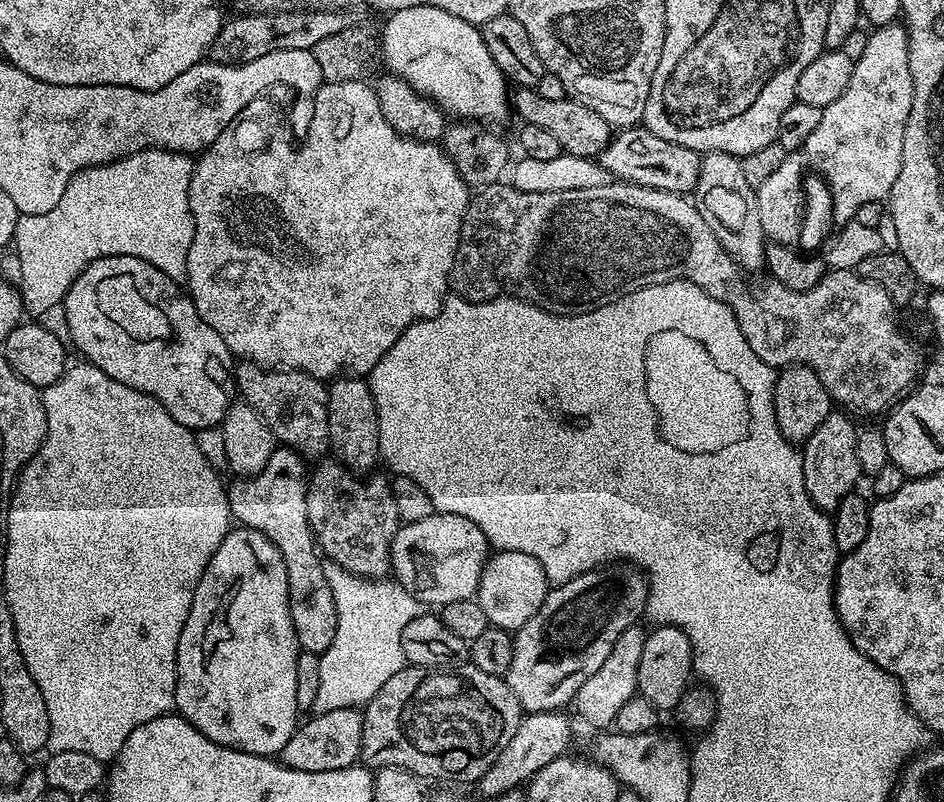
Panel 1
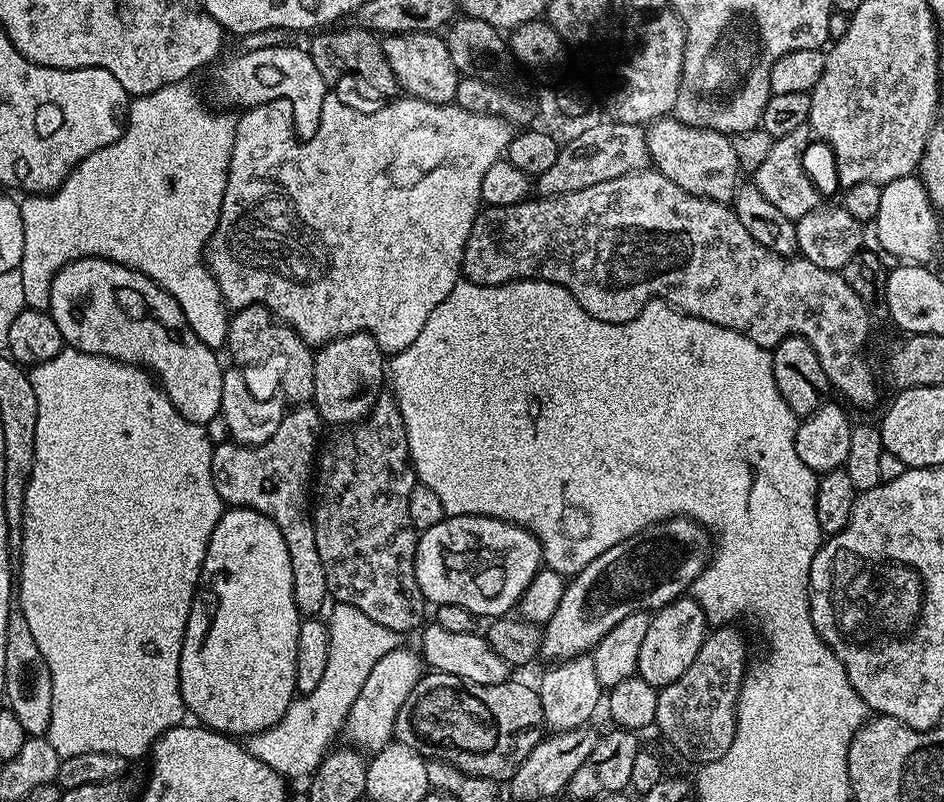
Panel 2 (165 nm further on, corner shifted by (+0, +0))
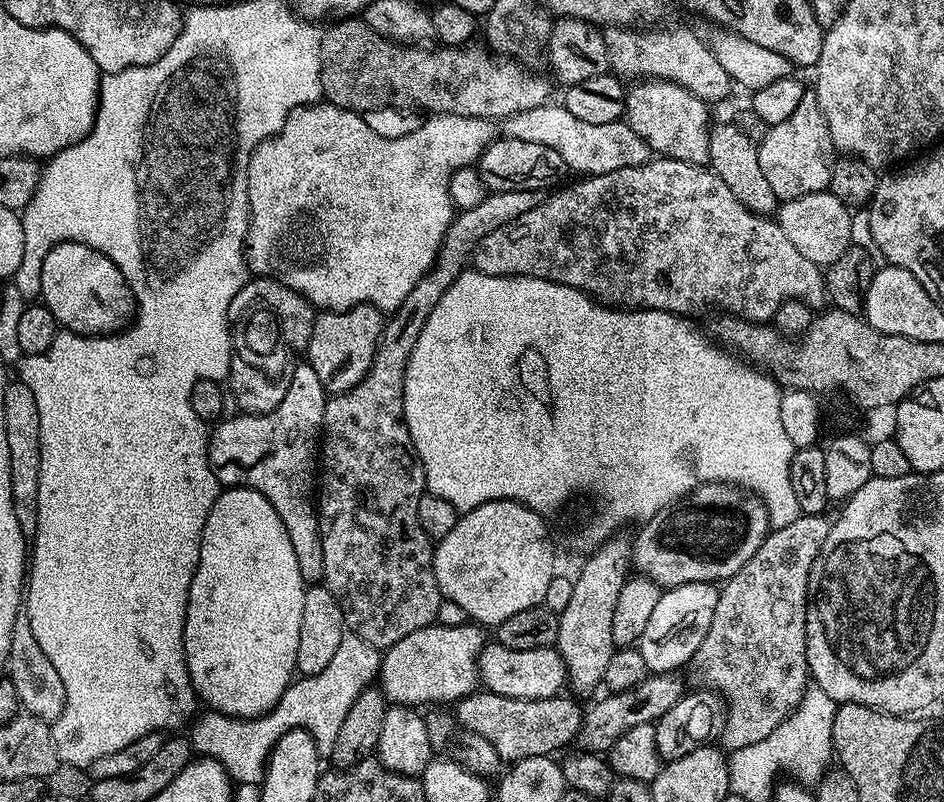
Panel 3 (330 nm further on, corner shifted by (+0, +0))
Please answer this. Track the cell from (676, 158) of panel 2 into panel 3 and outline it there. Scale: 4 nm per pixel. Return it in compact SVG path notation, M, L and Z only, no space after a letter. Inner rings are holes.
M644 78L633 84L636 85L633 88L631 85L624 97L623 119L630 126L630 130L634 130L638 138L645 140L657 157L707 165L710 150L709 105L702 98L690 94L690 90L669 80Z

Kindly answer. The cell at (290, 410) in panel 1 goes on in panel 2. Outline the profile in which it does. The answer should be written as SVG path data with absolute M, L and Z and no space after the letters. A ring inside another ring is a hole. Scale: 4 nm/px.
M255 304L231 313L226 347L228 347L227 355L239 357L239 360L256 360L267 351L281 351L288 358L280 388L283 399L292 406L304 406L311 401L314 394L314 362L316 361L313 349L293 328L277 320L266 306Z

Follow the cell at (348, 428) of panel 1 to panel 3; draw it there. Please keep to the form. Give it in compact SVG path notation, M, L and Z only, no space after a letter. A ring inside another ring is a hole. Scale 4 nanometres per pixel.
M359 304L345 312L321 311L314 322L310 342L306 349L306 363L318 374L325 392L339 394L348 392L370 370L376 353L376 343L384 329L385 313L373 304Z

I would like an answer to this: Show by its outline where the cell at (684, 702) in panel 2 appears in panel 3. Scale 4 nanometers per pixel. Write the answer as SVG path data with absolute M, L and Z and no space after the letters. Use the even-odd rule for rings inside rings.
M799 515L794 522L781 528L772 528L758 546L754 558L738 570L730 579L723 581L720 597L714 606L714 618L702 646L692 656L691 671L696 671L705 689L712 689L723 697L726 705L723 730L718 737L723 751L733 753L745 749L770 734L794 712L810 687L810 673L806 658L806 610L808 609L808 583L813 562L822 550L822 542L832 529L827 515Z

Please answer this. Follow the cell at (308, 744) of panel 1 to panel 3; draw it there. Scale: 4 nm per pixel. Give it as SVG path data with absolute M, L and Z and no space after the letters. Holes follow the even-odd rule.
M465 622L458 626L442 626L435 623L426 625L422 630L414 630L414 634L406 634L406 638L402 638L402 642L394 642L394 646L390 646L383 653L378 673L378 687L384 693L385 700L392 706L421 706L420 704L424 703L428 703L428 706L448 706L448 703L451 705L453 702L459 702L471 692L477 691L480 684L480 651L484 649L486 643L484 632L485 629L475 622Z

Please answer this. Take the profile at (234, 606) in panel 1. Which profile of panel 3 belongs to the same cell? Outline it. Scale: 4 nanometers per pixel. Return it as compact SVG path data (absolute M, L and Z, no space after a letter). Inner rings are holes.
M224 488L220 497L214 502L210 514L206 518L206 526L200 539L200 557L194 578L190 582L190 594L186 606L186 622L184 623L184 657L190 674L192 688L201 701L208 703L213 712L221 712L227 716L241 716L244 720L254 720L265 716L292 684L296 672L298 658L298 634L302 630L302 602L306 585L302 574L298 574L298 561L294 555L294 545L290 542L290 534L286 534L286 526L282 526L282 518L278 518L278 510L270 506L268 499L253 488Z

